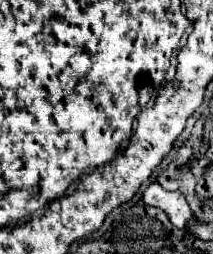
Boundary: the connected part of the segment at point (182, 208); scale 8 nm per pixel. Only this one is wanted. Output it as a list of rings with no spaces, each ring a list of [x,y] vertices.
[[[152,182],[144,194],[142,194],[142,200],[148,204],[148,206],[156,206],[160,208],[162,212],[166,212],[166,216],[170,218],[170,222],[176,226],[176,228],[184,228],[190,214],[188,214],[188,204],[186,204],[186,198],[182,192],[166,192],[164,188],[158,190],[158,182]]]

